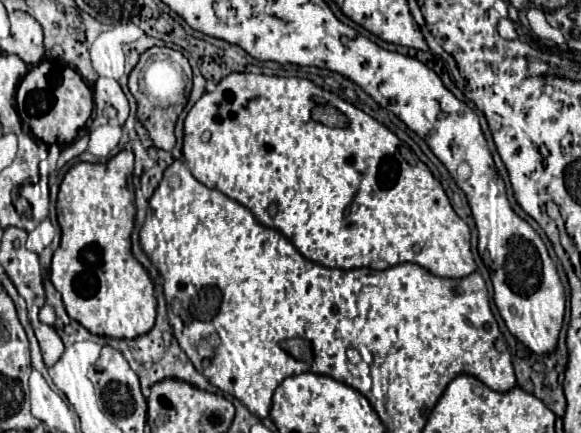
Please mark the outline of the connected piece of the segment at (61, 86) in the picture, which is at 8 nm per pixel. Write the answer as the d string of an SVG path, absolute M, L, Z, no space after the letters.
M44 58L38 66L32 66L16 92L16 110L22 124L28 126L38 140L46 144L58 144L60 148L68 146L78 136L78 130L90 118L92 108L94 102L90 88L84 84L80 74L62 60Z

